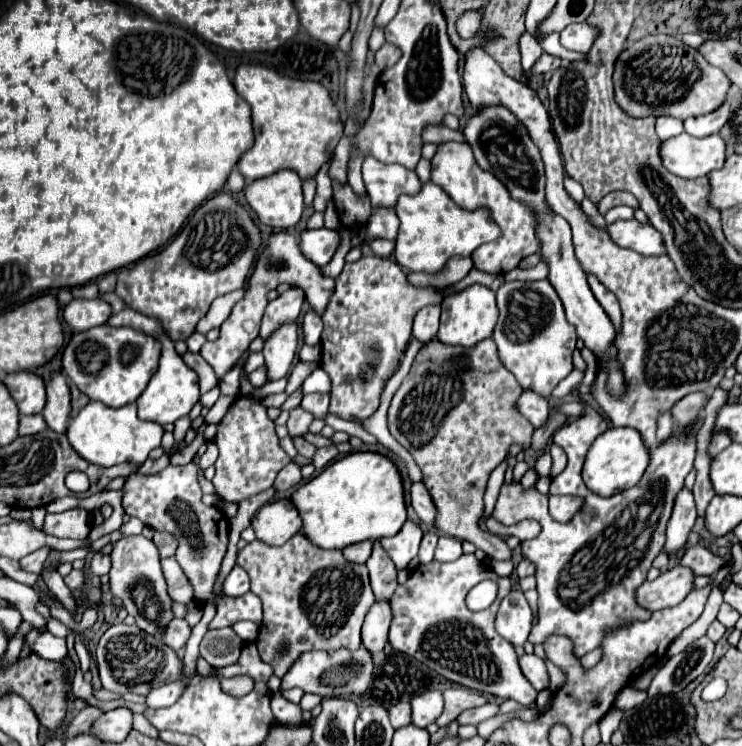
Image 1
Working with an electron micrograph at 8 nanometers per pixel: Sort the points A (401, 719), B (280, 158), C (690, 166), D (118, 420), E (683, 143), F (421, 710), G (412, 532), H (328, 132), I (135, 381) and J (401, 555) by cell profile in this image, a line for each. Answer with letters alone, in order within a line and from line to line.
A
B H
C E
D
F
G J
I

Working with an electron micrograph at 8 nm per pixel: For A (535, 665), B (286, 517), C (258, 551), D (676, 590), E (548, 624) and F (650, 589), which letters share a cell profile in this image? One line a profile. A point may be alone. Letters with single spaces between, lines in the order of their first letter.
A
B
C
D F
E

